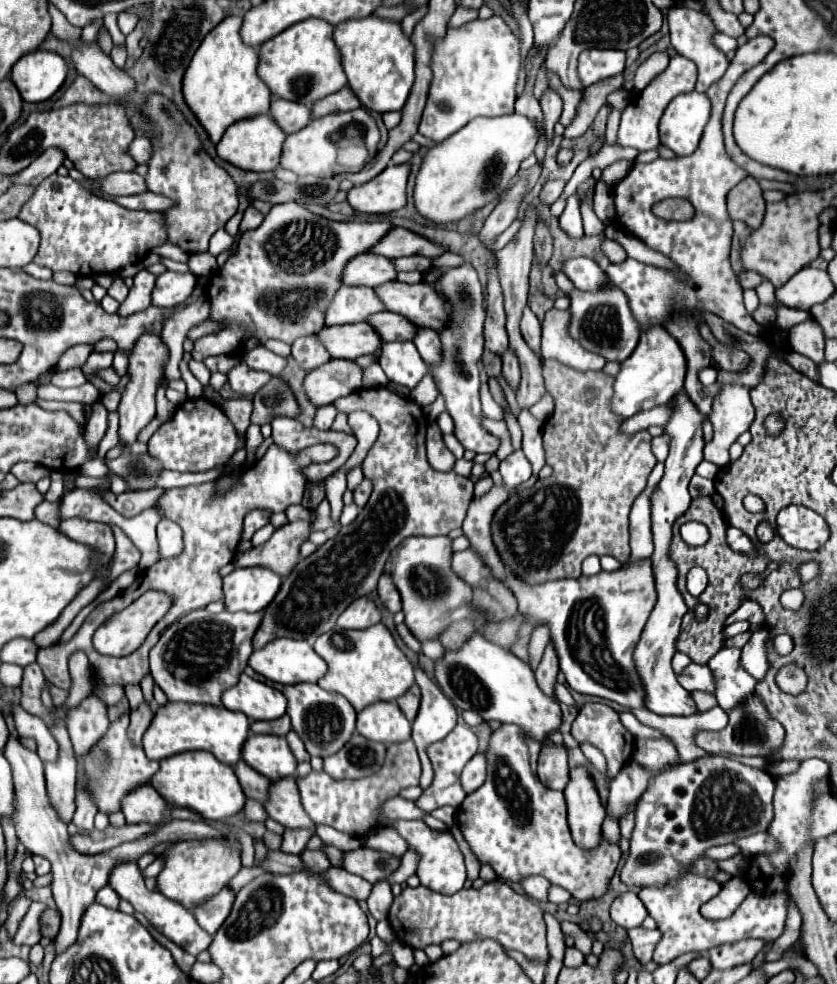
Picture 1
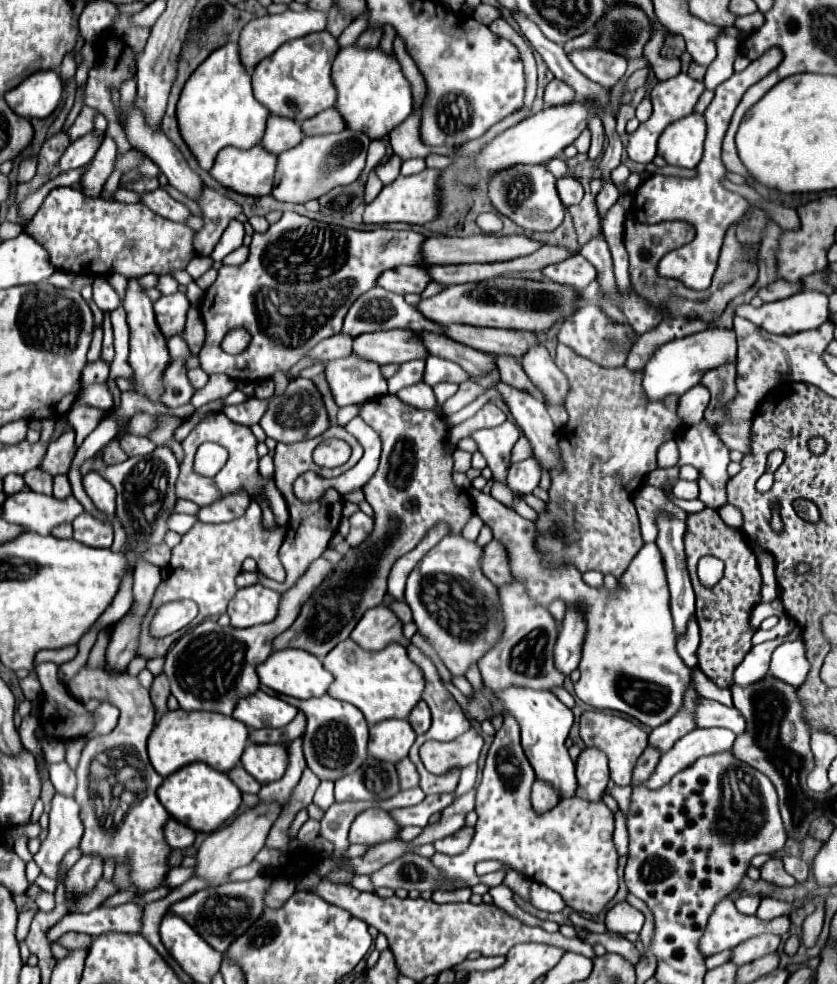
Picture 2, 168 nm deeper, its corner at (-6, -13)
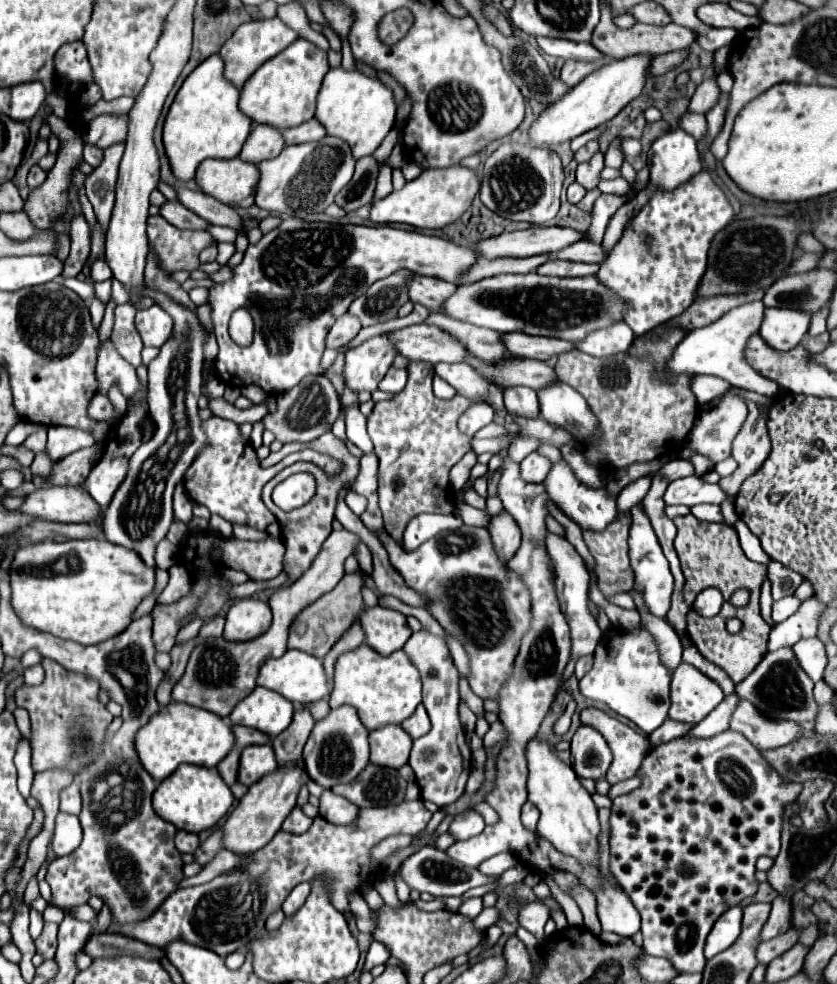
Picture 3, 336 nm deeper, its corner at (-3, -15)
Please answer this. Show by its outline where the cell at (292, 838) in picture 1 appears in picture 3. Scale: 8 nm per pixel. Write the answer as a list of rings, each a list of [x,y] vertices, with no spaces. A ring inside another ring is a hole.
[[[294,808],[290,812],[290,816],[284,820],[282,830],[290,832],[290,834],[302,834],[312,826],[312,818],[308,818],[300,808]]]

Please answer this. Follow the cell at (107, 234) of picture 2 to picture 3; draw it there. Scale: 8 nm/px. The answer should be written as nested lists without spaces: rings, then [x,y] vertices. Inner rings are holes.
[[[148,216],[148,240],[150,240],[150,248],[156,254],[156,260],[160,264],[160,268],[168,274],[178,272],[178,270],[186,270],[192,272],[200,266],[198,254],[204,246],[208,246],[212,242],[212,236],[208,232],[200,232],[200,230],[178,230],[176,226],[168,224],[162,216]]]

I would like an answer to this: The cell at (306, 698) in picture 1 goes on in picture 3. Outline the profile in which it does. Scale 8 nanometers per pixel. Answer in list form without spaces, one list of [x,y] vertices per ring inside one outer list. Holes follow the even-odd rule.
[[[340,706],[330,710],[322,720],[318,720],[310,732],[304,746],[304,768],[310,780],[324,788],[334,784],[352,782],[368,764],[368,730],[360,724],[360,716],[352,706]]]

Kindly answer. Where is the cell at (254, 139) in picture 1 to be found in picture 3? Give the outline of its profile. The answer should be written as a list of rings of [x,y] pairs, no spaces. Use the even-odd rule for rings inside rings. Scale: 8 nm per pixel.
[[[208,158],[198,166],[196,182],[202,192],[228,206],[250,208],[258,188],[260,170],[242,158]]]

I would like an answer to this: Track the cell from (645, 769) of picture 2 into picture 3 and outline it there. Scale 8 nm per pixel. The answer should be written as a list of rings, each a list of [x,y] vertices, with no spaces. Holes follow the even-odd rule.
[[[666,720],[660,728],[656,728],[648,738],[650,738],[650,746],[658,748],[660,744],[670,742],[672,738],[680,738],[684,736],[684,732],[688,732],[688,724],[676,724],[674,720]]]

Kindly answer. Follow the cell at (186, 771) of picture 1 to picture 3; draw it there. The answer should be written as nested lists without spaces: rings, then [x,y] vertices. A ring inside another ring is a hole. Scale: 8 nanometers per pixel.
[[[192,764],[180,766],[172,776],[162,780],[154,792],[156,814],[172,822],[178,830],[186,830],[194,834],[214,828],[228,814],[232,804],[234,804],[234,794],[230,792],[228,784],[224,784],[218,770],[204,768],[204,766],[192,766]]]

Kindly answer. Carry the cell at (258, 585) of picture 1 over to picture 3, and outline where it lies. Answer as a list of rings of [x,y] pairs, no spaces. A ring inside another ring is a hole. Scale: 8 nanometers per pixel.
[[[242,598],[236,600],[226,614],[226,640],[250,640],[250,636],[258,636],[266,632],[272,624],[272,612],[268,602]]]

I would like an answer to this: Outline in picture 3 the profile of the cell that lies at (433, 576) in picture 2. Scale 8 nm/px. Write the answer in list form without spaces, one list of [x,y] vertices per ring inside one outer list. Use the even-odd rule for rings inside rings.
[[[462,526],[424,542],[418,552],[410,554],[404,554],[392,538],[382,544],[406,586],[426,598],[426,610],[464,646],[470,660],[468,684],[472,692],[482,700],[496,700],[500,684],[504,684],[512,670],[516,644],[520,644],[520,636],[528,630],[530,604],[524,582],[512,576],[506,564],[496,560],[488,530]]]

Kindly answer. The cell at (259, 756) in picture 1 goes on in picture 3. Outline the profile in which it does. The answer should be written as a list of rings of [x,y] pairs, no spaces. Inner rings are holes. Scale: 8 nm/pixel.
[[[270,744],[248,746],[242,750],[242,756],[240,756],[238,782],[244,786],[252,786],[264,776],[276,772],[276,768],[278,768],[278,762]]]

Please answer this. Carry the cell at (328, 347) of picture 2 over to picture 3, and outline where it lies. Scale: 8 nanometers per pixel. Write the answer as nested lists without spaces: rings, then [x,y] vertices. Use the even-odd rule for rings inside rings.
[[[348,312],[344,316],[340,316],[336,320],[336,324],[330,328],[328,336],[326,336],[326,348],[342,348],[346,346],[356,334],[360,332],[360,322],[356,320],[356,316],[348,316]]]

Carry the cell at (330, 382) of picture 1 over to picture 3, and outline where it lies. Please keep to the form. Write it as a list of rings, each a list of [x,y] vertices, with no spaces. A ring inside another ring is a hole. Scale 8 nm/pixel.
[[[374,336],[364,344],[350,348],[346,352],[344,384],[356,394],[372,394],[374,390],[378,390],[378,384],[392,366],[394,358],[396,352],[392,352],[392,344],[388,344],[384,336]]]

